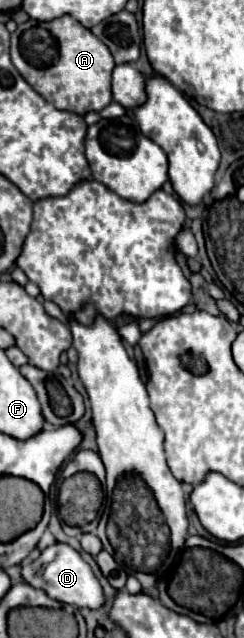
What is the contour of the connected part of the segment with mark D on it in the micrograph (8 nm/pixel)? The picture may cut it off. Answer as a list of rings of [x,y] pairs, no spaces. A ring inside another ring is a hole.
[[[53,543],[39,551],[39,555],[29,563],[21,567],[21,577],[25,583],[29,583],[35,589],[45,591],[51,599],[57,599],[61,603],[77,605],[77,607],[89,607],[97,609],[103,605],[103,589],[93,575],[91,567],[81,559],[81,555],[67,543]]]

